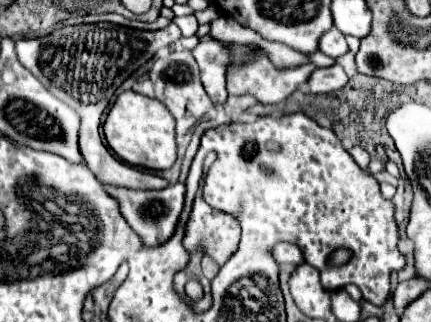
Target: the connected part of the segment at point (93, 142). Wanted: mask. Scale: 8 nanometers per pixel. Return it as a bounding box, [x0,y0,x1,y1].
[16,22,180,190]

